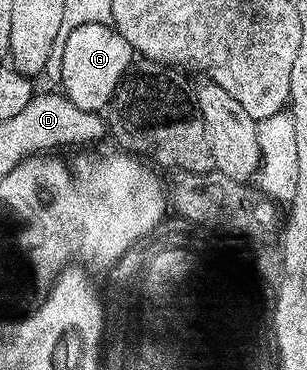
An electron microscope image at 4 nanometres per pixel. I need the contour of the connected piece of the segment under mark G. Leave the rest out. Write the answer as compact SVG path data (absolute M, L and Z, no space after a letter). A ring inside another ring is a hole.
M111 24L77 26L62 41L57 56L59 80L63 83L62 95L68 96L73 106L81 106L81 110L102 113L123 81L124 74L132 67L131 59L133 53L129 42L125 42L125 38L121 38L119 31Z

